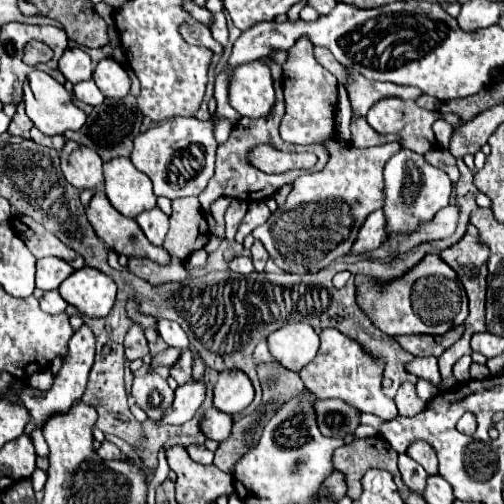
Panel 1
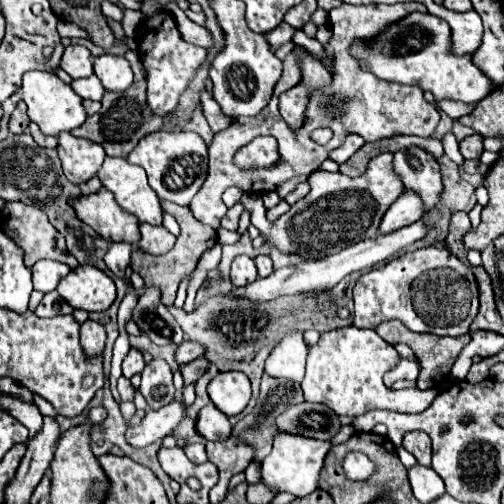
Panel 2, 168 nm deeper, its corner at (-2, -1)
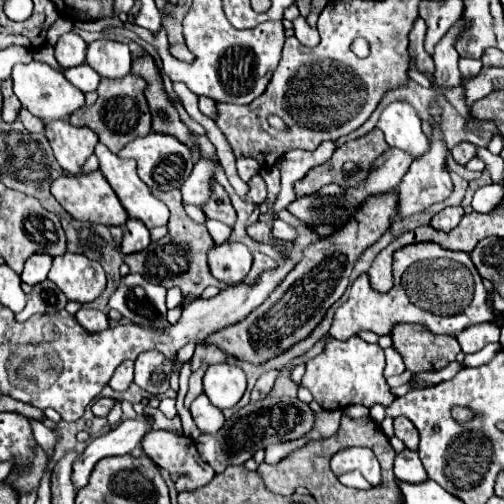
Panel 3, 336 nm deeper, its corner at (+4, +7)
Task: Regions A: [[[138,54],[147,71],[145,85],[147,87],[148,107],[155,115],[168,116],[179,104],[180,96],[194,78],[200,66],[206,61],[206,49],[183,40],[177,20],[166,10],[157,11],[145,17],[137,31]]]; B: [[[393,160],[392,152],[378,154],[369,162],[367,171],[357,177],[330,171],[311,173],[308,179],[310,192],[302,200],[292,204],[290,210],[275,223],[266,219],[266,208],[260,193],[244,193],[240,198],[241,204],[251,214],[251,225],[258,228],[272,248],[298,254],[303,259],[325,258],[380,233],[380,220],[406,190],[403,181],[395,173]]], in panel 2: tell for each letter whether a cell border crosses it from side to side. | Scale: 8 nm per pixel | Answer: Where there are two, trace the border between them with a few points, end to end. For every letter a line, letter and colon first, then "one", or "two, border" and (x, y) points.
A: one
B: one

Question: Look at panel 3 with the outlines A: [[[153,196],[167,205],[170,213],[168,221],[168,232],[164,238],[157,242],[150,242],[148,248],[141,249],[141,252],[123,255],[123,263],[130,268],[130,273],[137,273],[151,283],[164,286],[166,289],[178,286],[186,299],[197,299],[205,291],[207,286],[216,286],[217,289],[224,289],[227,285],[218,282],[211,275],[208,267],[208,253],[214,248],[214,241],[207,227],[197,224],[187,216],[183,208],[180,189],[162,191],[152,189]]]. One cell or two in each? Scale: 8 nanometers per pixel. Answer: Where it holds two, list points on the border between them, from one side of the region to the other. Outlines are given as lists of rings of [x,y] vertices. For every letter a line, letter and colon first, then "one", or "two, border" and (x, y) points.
A: one

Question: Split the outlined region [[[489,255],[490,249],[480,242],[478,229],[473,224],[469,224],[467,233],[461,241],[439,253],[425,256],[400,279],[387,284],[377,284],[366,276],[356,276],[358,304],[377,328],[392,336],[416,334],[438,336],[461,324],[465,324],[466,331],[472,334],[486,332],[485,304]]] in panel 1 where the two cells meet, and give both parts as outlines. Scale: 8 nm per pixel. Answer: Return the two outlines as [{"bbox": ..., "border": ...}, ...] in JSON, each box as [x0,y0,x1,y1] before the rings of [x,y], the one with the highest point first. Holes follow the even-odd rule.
[{"bbox":[439,224,490,333],"border":[[[469,224],[466,235],[455,245],[439,252],[442,261],[445,261],[453,271],[455,271],[458,281],[466,291],[468,298],[468,317],[464,324],[466,331],[470,333],[486,332],[485,304],[488,279],[488,262],[490,249],[480,242],[478,229],[473,224]]]},{"bbox":[356,252,468,336],"border":[[[437,252],[425,256],[407,274],[387,284],[374,283],[366,276],[356,276],[356,282],[361,310],[388,335],[438,336],[453,330],[456,325],[464,324],[468,317],[466,291],[455,271],[442,261]]]}]

